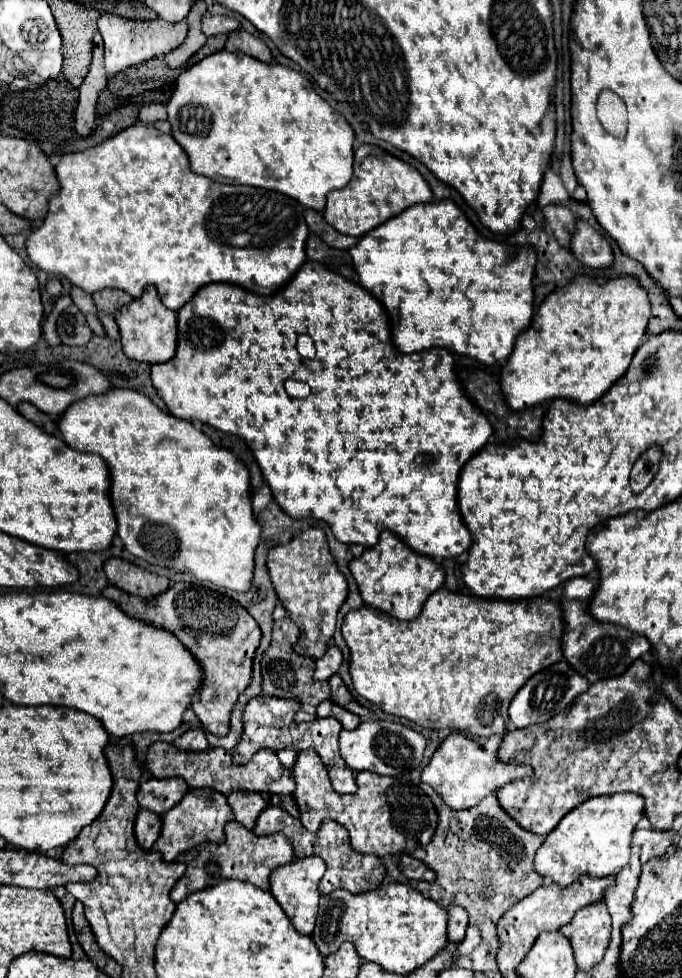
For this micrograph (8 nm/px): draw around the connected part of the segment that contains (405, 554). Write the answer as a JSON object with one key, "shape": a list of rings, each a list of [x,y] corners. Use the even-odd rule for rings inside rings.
{"shape":[[[383,531],[379,543],[363,551],[349,563],[349,569],[359,585],[361,597],[367,605],[381,609],[401,621],[413,621],[419,617],[425,599],[443,585],[445,569],[427,555],[415,553],[409,545],[391,531]]]}

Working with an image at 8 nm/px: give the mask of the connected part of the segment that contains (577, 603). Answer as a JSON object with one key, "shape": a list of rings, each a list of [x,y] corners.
{"shape":[[[575,577],[565,583],[565,593],[561,597],[563,603],[563,621],[565,621],[565,633],[563,633],[563,653],[565,659],[573,665],[577,673],[589,679],[589,683],[617,677],[625,673],[635,659],[639,659],[643,653],[651,649],[651,643],[629,629],[623,629],[615,623],[601,623],[595,617],[589,615],[589,603],[595,595],[597,583],[593,583],[587,577]]]}

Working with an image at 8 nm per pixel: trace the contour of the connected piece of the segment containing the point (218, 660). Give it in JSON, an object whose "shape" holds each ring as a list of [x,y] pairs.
{"shape":[[[177,583],[153,599],[133,597],[109,585],[103,591],[103,597],[113,599],[133,617],[169,629],[199,659],[203,665],[203,687],[193,699],[191,709],[207,731],[217,737],[227,735],[233,707],[239,695],[251,685],[253,657],[261,641],[261,629],[255,625],[255,619],[247,613],[247,609],[227,595],[191,583]]]}

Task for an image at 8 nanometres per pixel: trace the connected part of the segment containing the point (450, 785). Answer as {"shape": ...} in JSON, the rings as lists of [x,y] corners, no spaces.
{"shape":[[[451,733],[441,743],[437,753],[431,757],[429,765],[423,769],[421,779],[423,783],[429,783],[451,809],[469,809],[477,805],[481,799],[485,799],[491,791],[501,789],[513,779],[531,777],[531,775],[533,773],[529,765],[515,765],[515,763],[499,761],[497,753],[487,751],[479,741],[469,739],[463,733]]]}

